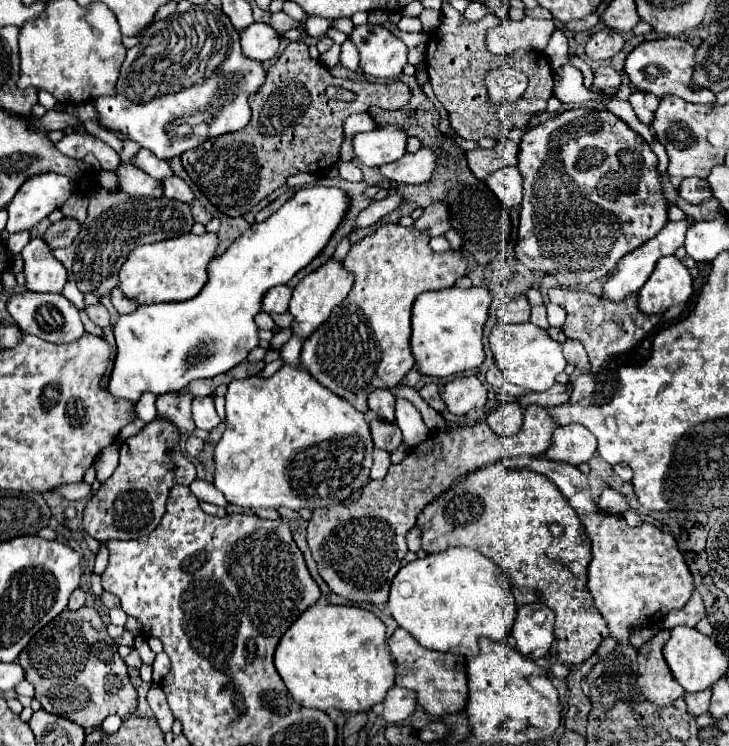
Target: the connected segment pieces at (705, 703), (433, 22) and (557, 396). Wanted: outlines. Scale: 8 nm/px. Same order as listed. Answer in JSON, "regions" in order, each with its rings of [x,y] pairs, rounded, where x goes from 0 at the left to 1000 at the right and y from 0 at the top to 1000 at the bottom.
{"regions":[[[[962,926],[962,929],[940,929],[940,942],[942,942],[942,953],[956,961],[956,958],[964,958],[970,956],[973,950],[973,937],[975,937],[975,926]]],[[[580,12],[575,25],[580,31],[580,44],[591,47],[602,36],[602,31],[605,31],[605,17],[602,15],[591,15],[591,12]]],[[[761,513],[756,521],[745,527],[726,527],[717,535],[717,543],[728,543],[728,540],[739,540],[745,546],[772,543],[781,538],[781,529],[783,529],[783,513]]]]}

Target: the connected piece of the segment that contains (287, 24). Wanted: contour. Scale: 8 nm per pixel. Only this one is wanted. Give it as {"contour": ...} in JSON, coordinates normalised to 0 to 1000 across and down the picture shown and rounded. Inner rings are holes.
{"contour":[[[383,15],[383,17],[372,17],[366,31],[369,31],[377,42],[383,42],[383,44],[396,42],[399,36],[413,36],[413,31],[410,31],[410,28],[402,28],[402,25],[399,25],[396,20],[391,20],[388,15]]]}

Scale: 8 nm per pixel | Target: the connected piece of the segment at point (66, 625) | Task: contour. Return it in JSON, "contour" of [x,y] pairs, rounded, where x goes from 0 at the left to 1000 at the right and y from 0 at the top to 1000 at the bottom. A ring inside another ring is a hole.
{"contour":[[[111,814],[106,819],[89,816],[84,824],[78,824],[26,875],[26,891],[34,897],[37,913],[45,916],[48,937],[56,942],[56,948],[64,956],[95,964],[111,975],[136,975],[150,958],[163,958],[171,964],[188,948],[188,926],[177,913],[174,891],[160,875],[160,862],[150,854],[139,824],[128,814]]]}

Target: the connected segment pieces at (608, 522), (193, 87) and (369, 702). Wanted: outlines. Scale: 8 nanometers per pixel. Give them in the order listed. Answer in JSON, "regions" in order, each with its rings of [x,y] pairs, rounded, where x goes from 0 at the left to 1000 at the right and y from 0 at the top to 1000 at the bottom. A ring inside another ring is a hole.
{"regions":[[[[822,680],[808,690],[794,690],[794,696],[811,723],[813,744],[805,787],[835,838],[835,854],[849,865],[863,865],[866,846],[896,835],[901,819],[904,827],[912,827],[918,819],[940,814],[951,792],[951,771],[920,714],[888,698],[866,706],[852,690],[838,690]]],[[[246,1],[237,20],[213,28],[191,50],[191,58],[174,68],[158,127],[141,127],[130,133],[130,149],[133,162],[144,173],[160,176],[166,184],[188,189],[193,197],[210,202],[218,213],[232,216],[235,210],[243,210],[289,184],[333,173],[344,160],[339,133],[342,127],[353,125],[361,111],[361,84],[333,74],[328,60],[328,44],[300,9],[289,7],[287,1],[278,7]]],[[[427,811],[385,854],[377,870],[377,894],[405,940],[410,940],[416,948],[440,953],[449,953],[451,948],[479,956],[506,953],[514,942],[528,937],[528,926],[542,913],[542,894],[536,891],[536,881],[531,875],[528,838],[520,827],[495,814]]]]}

